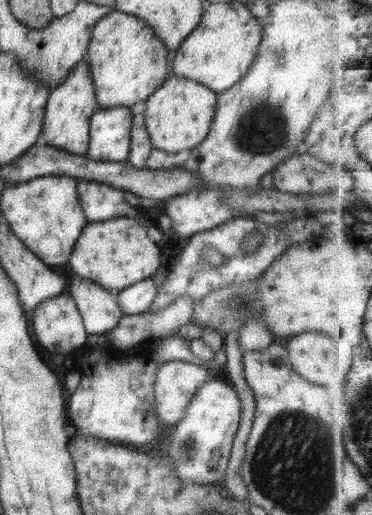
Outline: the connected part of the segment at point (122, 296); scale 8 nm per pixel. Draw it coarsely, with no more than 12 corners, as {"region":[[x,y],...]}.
{"region":[[147,278],[115,293],[125,315],[143,314],[157,296]]}

